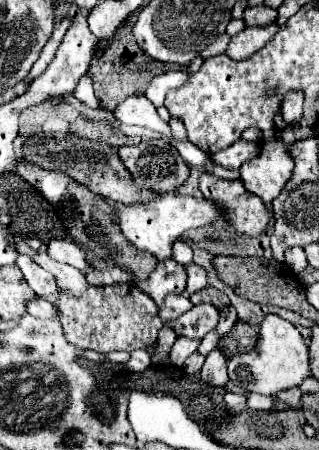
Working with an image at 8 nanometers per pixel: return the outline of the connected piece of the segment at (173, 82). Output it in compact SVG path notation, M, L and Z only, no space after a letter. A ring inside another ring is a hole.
M198 55L193 59L192 63L190 63L190 67L188 67L187 70L170 71L154 77L148 85L144 95L155 107L161 107L168 91L181 87L190 76L190 73L194 73L196 69L200 69L203 62L203 58Z

